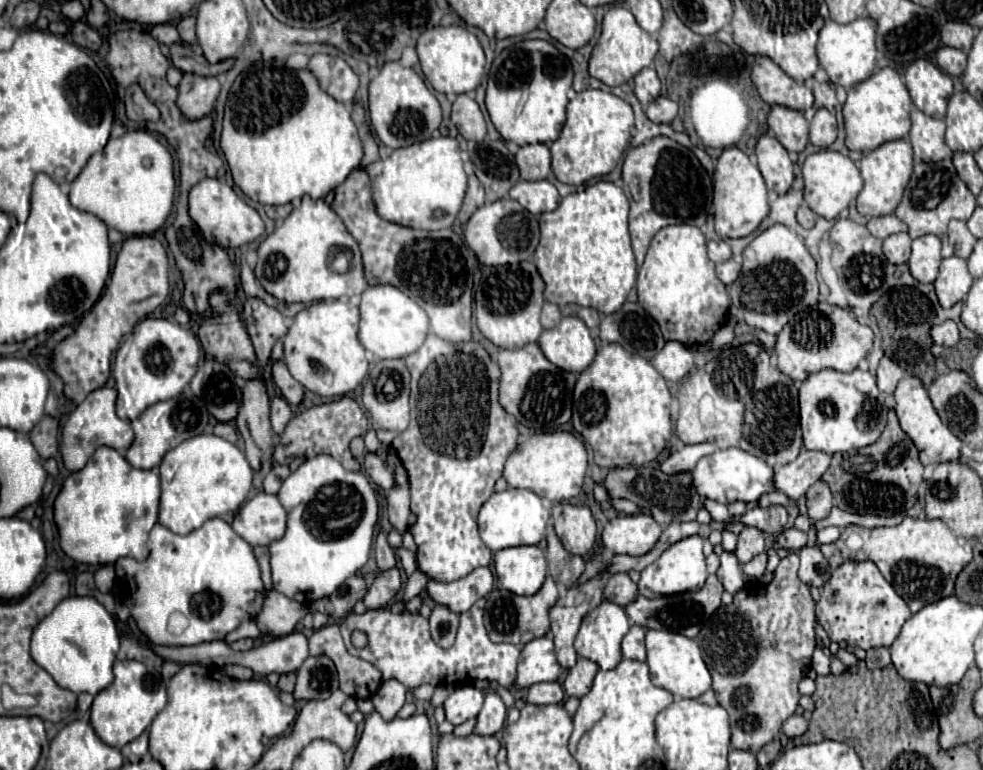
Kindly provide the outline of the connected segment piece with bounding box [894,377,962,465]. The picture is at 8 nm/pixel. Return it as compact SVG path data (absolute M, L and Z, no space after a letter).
M904 377L896 391L894 391L894 399L896 399L896 415L900 419L900 427L902 431L914 441L914 445L920 451L920 461L922 465L930 465L930 463L944 463L944 461L956 461L960 457L960 447L962 441L958 441L958 437L952 435L952 431L942 423L942 419L938 417L928 391L924 389L922 381L918 377Z

